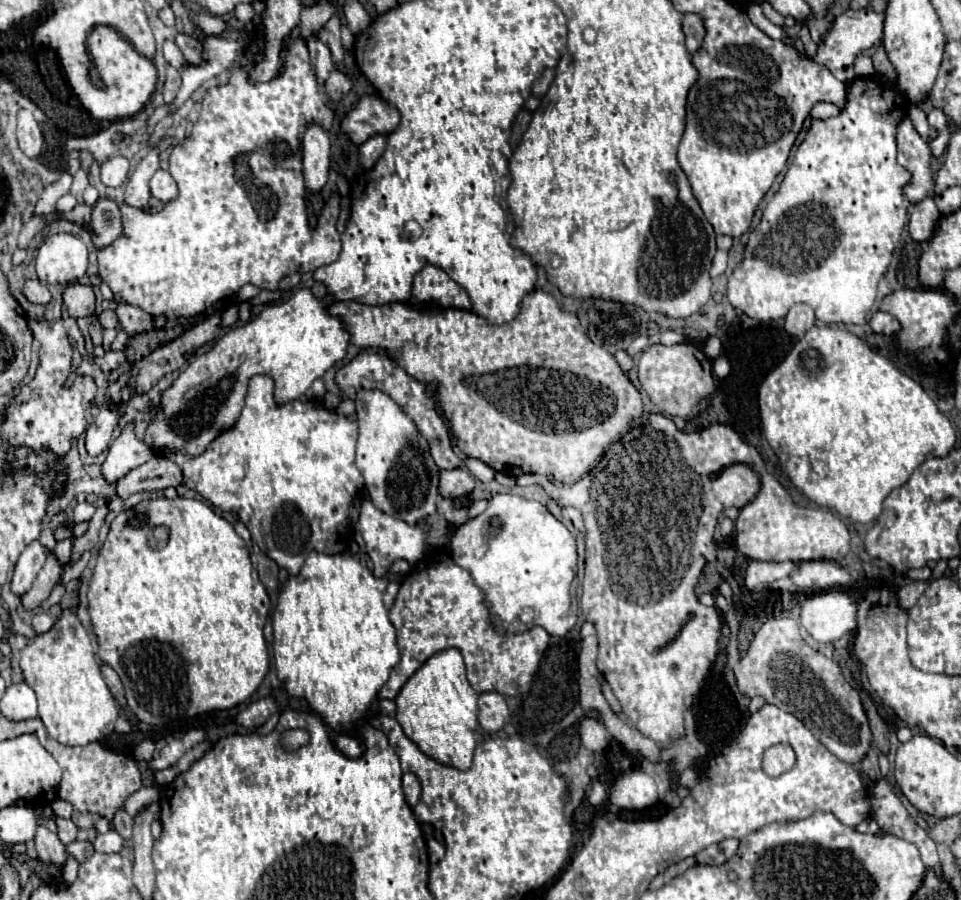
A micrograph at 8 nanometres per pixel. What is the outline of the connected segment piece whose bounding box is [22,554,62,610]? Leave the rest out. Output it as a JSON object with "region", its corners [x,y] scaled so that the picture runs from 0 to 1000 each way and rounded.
{"region":[[[56,616],[50,618],[44,633],[34,646],[33,653],[23,662],[23,673],[27,678],[42,676],[42,671],[52,662],[65,633]]]}

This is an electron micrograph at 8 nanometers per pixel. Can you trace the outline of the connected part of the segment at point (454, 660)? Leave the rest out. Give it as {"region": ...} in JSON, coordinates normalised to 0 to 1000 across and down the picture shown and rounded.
{"region":[[[464,720],[454,724],[452,729],[447,729],[441,740],[431,747],[431,751],[418,762],[416,771],[412,773],[412,800],[416,802],[420,816],[447,842],[454,842],[458,849],[464,851],[472,851],[477,856],[487,856],[491,849],[491,838],[493,838],[493,829],[495,829],[495,820],[493,813],[497,809],[497,771],[495,767],[489,762],[487,753],[485,753],[485,742],[483,742],[483,733],[477,720]]]}

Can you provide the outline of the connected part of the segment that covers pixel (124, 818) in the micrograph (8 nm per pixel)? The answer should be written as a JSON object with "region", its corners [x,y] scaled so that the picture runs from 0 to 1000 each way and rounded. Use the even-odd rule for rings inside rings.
{"region":[[[125,900],[125,904],[121,904],[117,918],[127,931],[131,931],[131,933],[137,931],[137,909],[131,904],[131,900]]]}

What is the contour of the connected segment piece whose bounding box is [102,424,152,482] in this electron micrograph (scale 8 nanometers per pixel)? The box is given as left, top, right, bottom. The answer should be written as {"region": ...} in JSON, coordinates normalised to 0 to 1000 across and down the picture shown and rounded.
{"region":[[[133,471],[129,480],[112,498],[112,507],[106,516],[106,529],[112,536],[123,536],[135,522],[154,513],[156,509],[158,509],[158,500],[150,491],[142,489],[139,476]]]}

